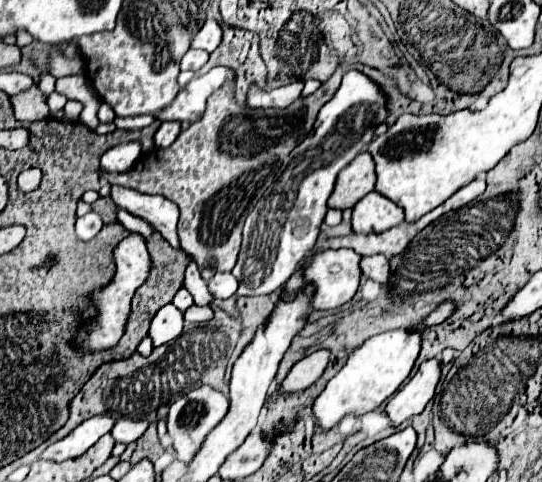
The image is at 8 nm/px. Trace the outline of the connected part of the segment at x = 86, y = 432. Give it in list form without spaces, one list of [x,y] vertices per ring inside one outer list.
[[[99,414],[99,416],[91,416],[89,420],[81,422],[71,434],[67,434],[63,440],[51,444],[41,458],[45,460],[53,460],[53,462],[63,462],[75,456],[81,456],[83,452],[89,450],[89,446],[93,446],[103,434],[111,432],[111,428],[115,426],[115,418],[109,414]]]

